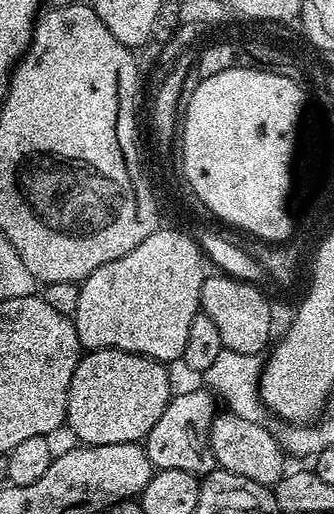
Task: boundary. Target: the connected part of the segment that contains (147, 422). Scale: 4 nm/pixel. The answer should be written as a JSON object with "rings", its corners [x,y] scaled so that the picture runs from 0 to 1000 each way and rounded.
{"rings":[[[287,679],[237,695],[204,753],[195,825],[249,868],[434,860],[515,770],[509,726],[482,702],[368,679]]]}

